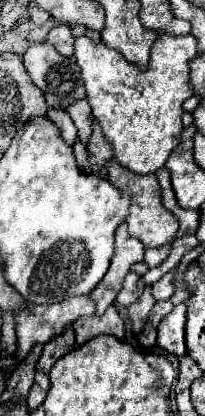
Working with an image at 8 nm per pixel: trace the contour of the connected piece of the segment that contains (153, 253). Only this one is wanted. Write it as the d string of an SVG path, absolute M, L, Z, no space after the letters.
M168 243L159 248L146 249L144 261L150 266L150 268L158 266L168 257L170 247L171 243Z

